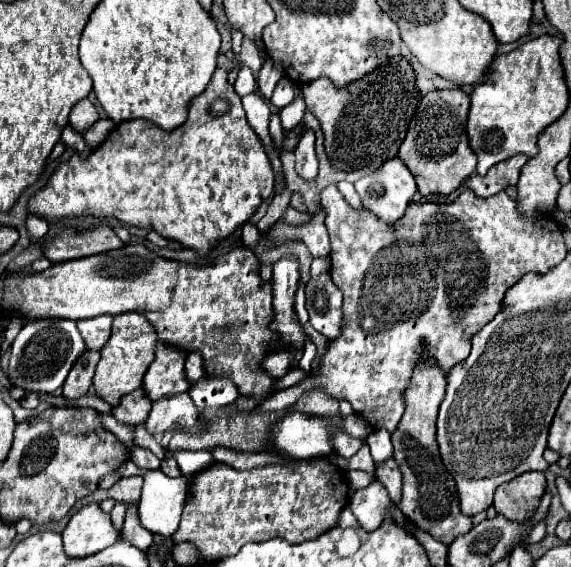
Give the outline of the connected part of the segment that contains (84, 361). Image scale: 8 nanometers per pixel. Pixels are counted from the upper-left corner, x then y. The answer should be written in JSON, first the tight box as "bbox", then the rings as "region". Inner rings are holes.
{"bbox":[62,349,100,399],"region":[[[86,349],[84,355],[80,355],[80,359],[74,363],[74,367],[70,369],[70,373],[62,385],[66,399],[78,399],[88,393],[98,361],[100,361],[100,351]]]}

